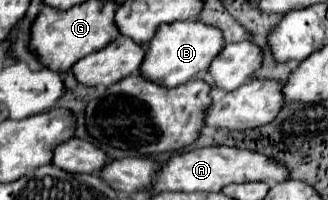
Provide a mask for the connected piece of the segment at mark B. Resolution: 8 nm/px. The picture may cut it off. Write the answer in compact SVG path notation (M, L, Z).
M200 20L172 22L172 24L162 24L158 36L154 36L154 40L150 40L150 44L144 48L146 48L146 60L140 70L142 76L166 88L174 88L176 84L184 84L198 72L206 72L210 68L212 60L220 56L224 48L224 34L220 28L202 24Z

